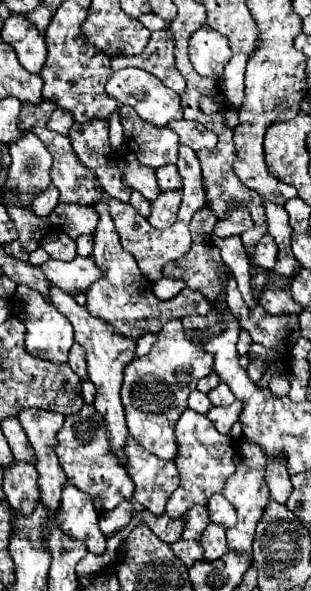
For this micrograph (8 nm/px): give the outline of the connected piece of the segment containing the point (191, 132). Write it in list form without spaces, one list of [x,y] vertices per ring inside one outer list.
[[[180,119],[180,121],[172,121],[168,127],[178,133],[180,145],[188,145],[196,153],[200,149],[214,149],[216,147],[218,137],[212,131],[208,131],[204,125],[196,123],[196,121]]]

